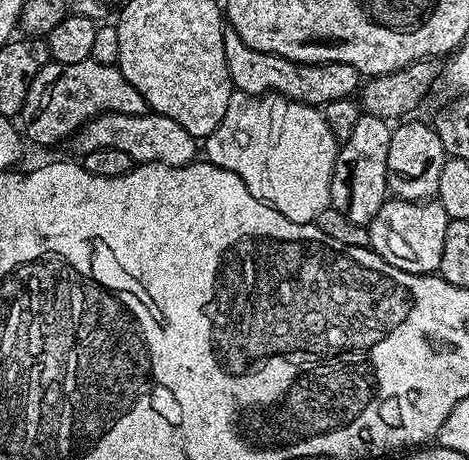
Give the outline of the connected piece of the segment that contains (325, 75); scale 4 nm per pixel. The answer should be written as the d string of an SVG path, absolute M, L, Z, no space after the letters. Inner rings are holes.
M226 28L223 35L223 55L227 55L227 71L234 90L256 97L275 93L278 97L286 97L304 105L324 107L336 100L352 98L363 81L363 75L355 67L351 67L351 63L312 65L255 51L247 47L247 43L243 43L243 39L239 39L239 35L235 35L235 31L231 28Z

